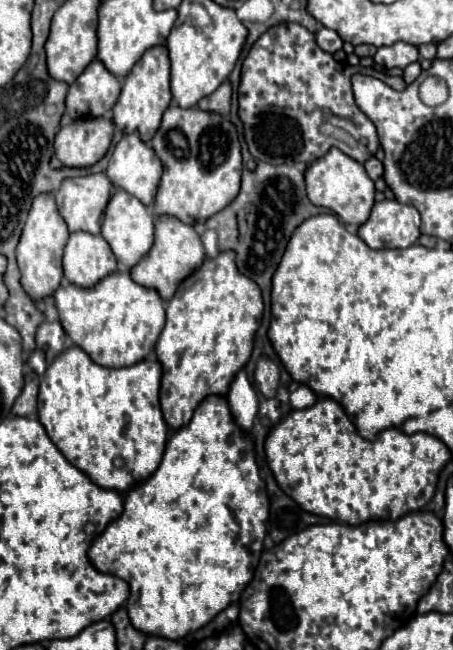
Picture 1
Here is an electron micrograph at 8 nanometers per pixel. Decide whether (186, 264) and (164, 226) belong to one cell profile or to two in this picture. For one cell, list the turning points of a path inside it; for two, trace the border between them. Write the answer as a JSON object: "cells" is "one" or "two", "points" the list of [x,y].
{"cells":"one","points":[[183,258]]}

